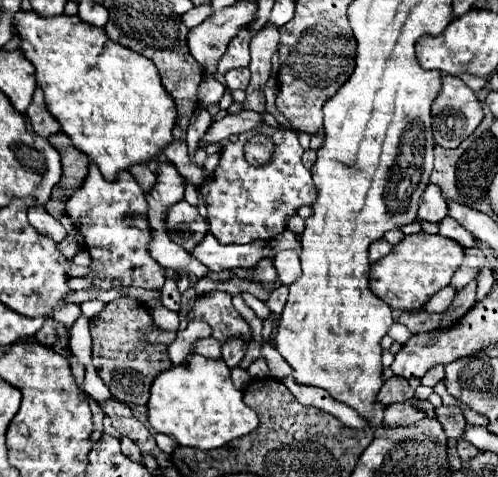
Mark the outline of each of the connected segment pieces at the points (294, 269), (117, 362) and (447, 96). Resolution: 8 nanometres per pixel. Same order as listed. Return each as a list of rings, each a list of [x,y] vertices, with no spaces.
[[[282,250],[274,258],[278,278],[284,286],[290,286],[300,276],[300,256],[294,250]]]
[[[124,296],[110,302],[100,316],[90,320],[90,336],[92,336],[92,364],[98,370],[98,376],[108,386],[114,400],[124,404],[140,404],[144,406],[150,398],[150,386],[154,378],[170,370],[170,358],[166,346],[148,346],[138,340],[138,332],[144,326],[152,326],[152,318],[144,304],[138,300]]]
[[[444,76],[442,90],[432,104],[432,132],[434,140],[442,148],[458,148],[482,122],[482,104],[478,102],[476,94],[456,76]]]

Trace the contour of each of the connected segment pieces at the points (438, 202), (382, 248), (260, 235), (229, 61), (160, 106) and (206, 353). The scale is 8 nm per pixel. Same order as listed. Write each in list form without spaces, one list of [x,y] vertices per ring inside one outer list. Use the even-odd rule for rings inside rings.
[[[428,184],[426,190],[422,192],[422,198],[420,198],[418,220],[426,220],[426,222],[438,224],[444,218],[446,218],[446,200],[444,200],[444,196],[442,196],[438,186]]]
[[[382,238],[382,240],[376,240],[376,242],[370,246],[370,262],[378,262],[378,260],[384,258],[390,250],[392,250],[392,244],[388,244],[384,238]]]
[[[268,124],[240,134],[238,142],[222,146],[220,162],[210,174],[210,182],[200,186],[200,194],[208,208],[210,234],[214,234],[220,244],[250,244],[254,240],[268,242],[282,234],[288,226],[288,218],[294,216],[300,206],[314,204],[318,196],[312,172],[302,164],[302,154],[304,148],[294,130],[272,128]],[[254,134],[272,136],[276,142],[276,156],[262,168],[250,166],[242,154],[244,142]]]
[[[248,28],[240,30],[240,34],[230,42],[230,48],[226,50],[226,54],[218,60],[218,72],[220,74],[226,74],[228,70],[242,68],[242,66],[250,64],[250,52],[248,52],[250,40],[252,40],[250,30]]]
[[[20,10],[14,16],[14,32],[20,36],[20,50],[36,68],[36,84],[44,90],[48,112],[58,120],[72,144],[96,162],[106,180],[114,180],[118,172],[134,164],[146,164],[172,140],[172,126],[176,120],[174,104],[160,84],[158,70],[146,56],[130,52],[122,44],[110,40],[104,28],[94,28],[78,20],[78,16],[60,14],[44,18],[34,10]]]
[[[212,336],[210,338],[202,338],[202,340],[198,340],[194,344],[194,352],[204,356],[204,358],[216,360],[216,358],[220,358],[220,344],[218,344],[218,340],[212,340]]]

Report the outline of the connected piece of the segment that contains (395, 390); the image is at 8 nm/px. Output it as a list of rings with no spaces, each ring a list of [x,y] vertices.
[[[392,376],[390,380],[384,382],[384,386],[380,388],[378,392],[378,400],[386,406],[394,404],[394,402],[402,402],[402,400],[408,400],[414,396],[414,390],[410,388],[408,380],[406,378],[400,378],[400,376]]]

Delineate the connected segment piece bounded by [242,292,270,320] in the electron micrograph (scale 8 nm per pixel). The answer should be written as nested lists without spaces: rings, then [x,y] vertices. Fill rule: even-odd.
[[[243,292],[242,297],[245,303],[255,312],[259,319],[264,320],[270,315],[270,309],[267,307],[265,302],[258,300],[248,292]]]

